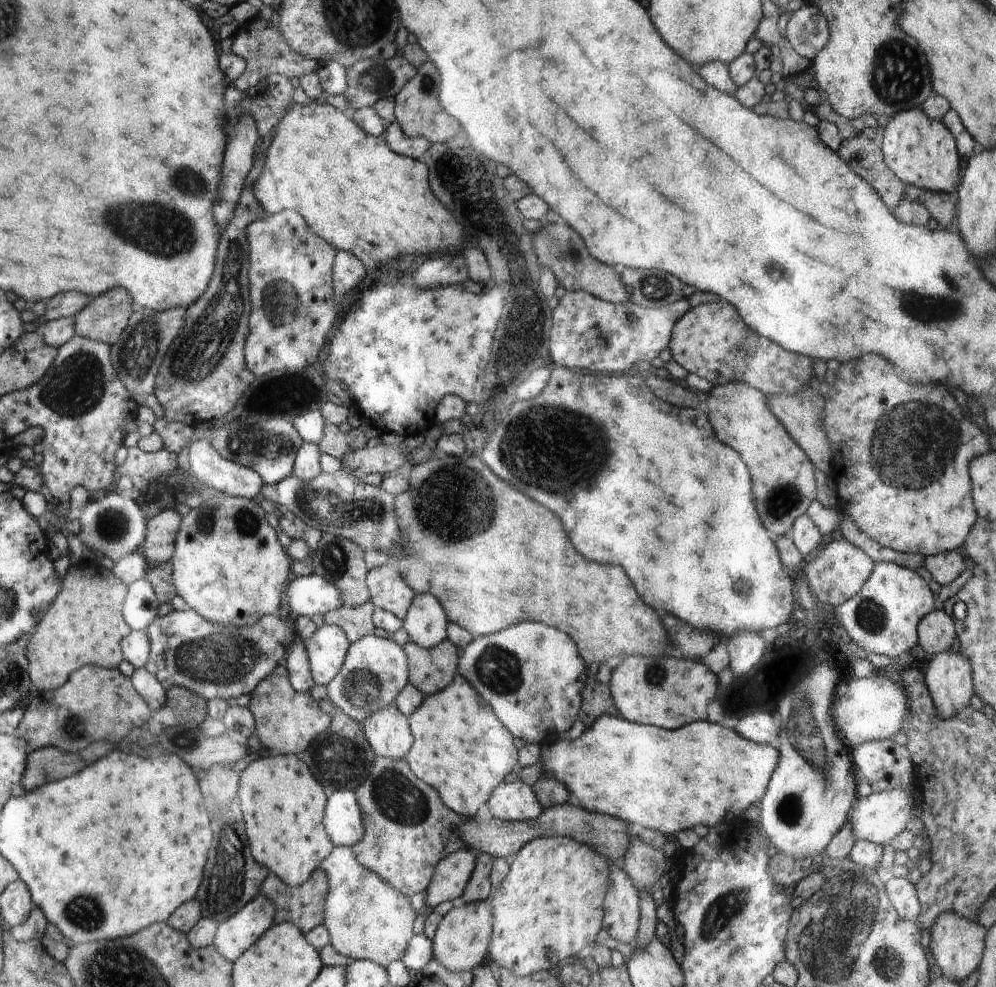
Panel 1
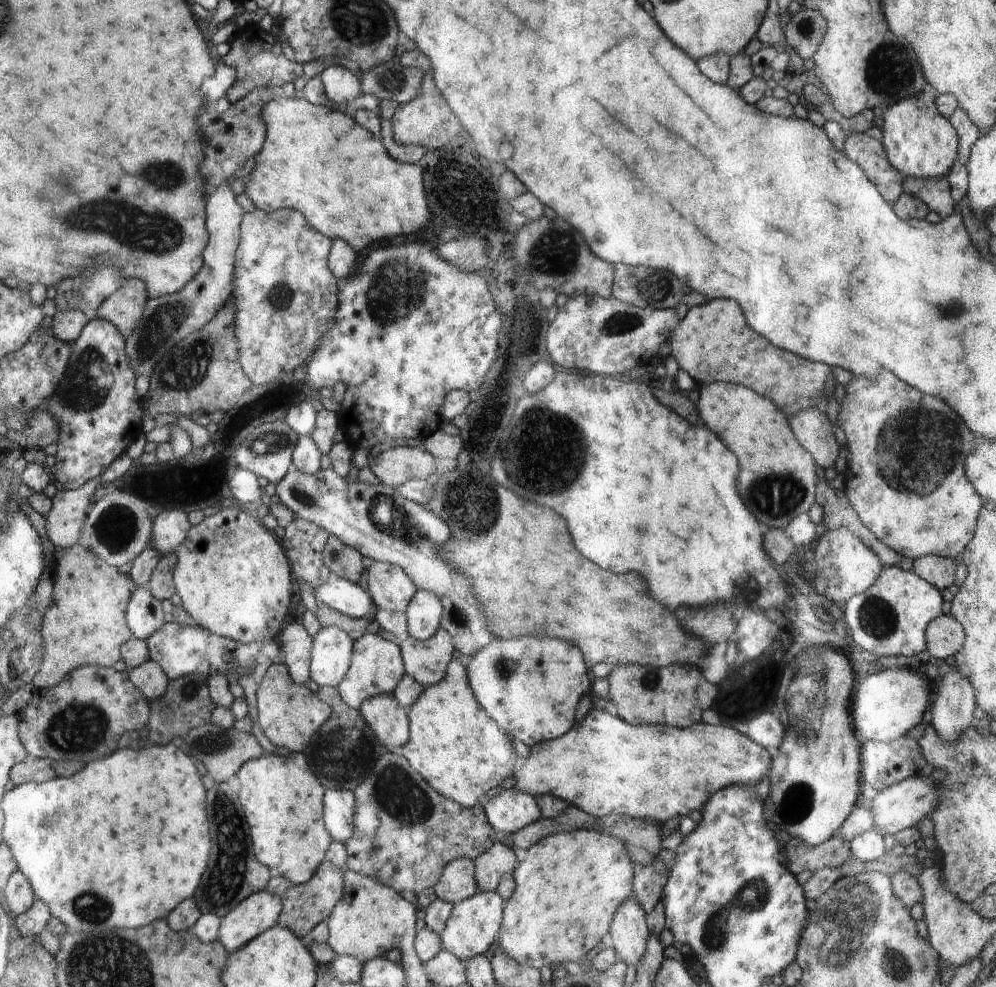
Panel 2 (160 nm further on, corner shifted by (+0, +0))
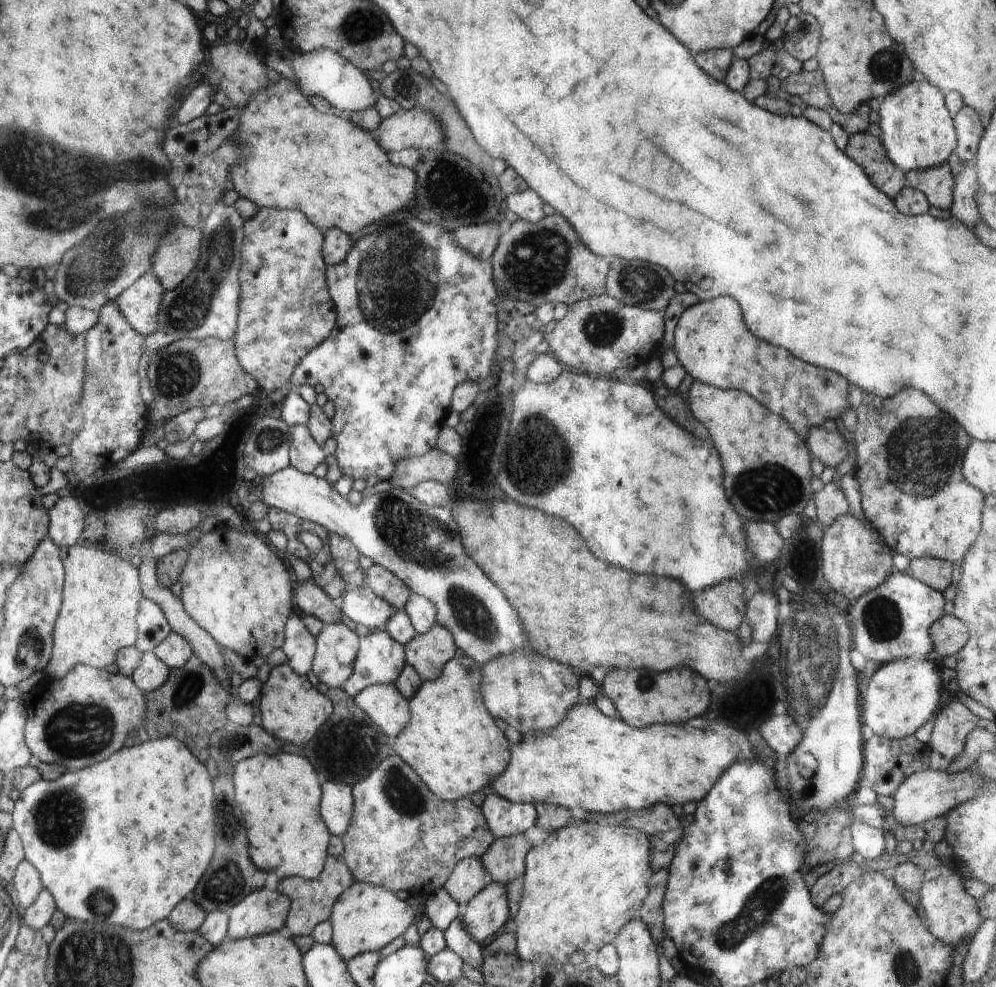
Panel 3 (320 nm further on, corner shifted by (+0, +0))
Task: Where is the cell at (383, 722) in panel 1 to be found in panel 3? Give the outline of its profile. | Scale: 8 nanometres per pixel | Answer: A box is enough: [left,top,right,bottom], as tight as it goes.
[353,683,412,739]

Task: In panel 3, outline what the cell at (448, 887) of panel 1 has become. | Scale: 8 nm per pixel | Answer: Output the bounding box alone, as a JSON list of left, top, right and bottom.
[442,857,490,908]

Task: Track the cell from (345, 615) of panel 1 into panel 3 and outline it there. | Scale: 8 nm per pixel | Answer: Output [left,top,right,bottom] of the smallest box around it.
[296,577,342,625]

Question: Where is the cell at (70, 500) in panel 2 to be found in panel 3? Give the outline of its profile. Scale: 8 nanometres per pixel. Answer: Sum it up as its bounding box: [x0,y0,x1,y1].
[50,497,86,548]

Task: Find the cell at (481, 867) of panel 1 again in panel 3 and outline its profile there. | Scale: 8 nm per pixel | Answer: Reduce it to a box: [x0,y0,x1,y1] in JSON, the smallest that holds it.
[480,837,528,884]

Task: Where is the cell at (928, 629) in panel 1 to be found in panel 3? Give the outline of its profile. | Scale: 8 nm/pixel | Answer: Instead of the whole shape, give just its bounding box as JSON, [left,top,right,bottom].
[929,615,969,660]

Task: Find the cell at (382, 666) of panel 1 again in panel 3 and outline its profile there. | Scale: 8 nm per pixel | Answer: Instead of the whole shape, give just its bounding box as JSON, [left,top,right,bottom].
[340,629,404,697]

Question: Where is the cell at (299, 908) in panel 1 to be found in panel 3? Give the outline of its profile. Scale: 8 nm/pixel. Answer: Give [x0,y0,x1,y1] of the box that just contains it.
[274,855,354,936]

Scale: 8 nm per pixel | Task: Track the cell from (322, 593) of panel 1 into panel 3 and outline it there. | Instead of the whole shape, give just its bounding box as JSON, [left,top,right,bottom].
[340,584,398,630]

